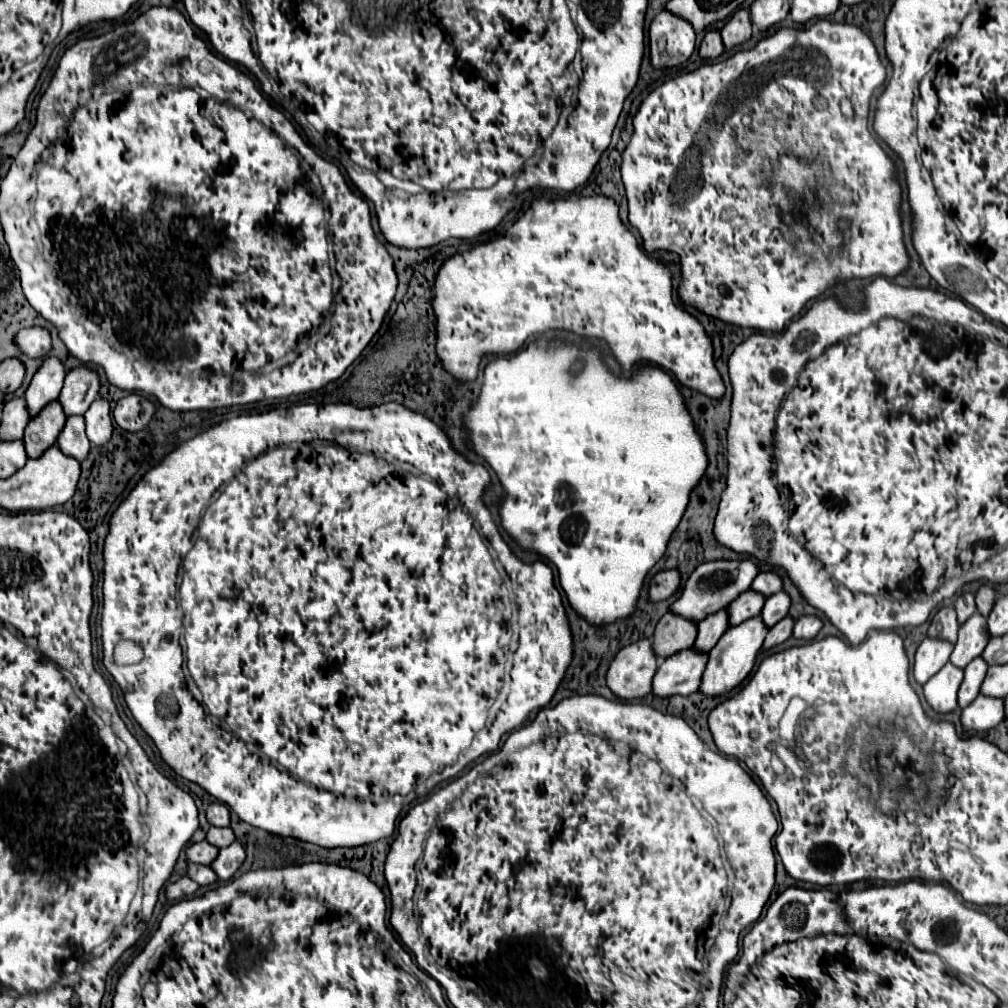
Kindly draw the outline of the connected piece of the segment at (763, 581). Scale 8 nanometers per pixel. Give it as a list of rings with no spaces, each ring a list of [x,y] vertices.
[[[760,572],[756,578],[754,578],[754,582],[752,582],[752,590],[756,590],[756,592],[762,592],[764,596],[772,596],[772,594],[776,594],[776,592],[780,592],[782,590],[782,578],[778,576],[778,574],[774,574],[774,572]]]

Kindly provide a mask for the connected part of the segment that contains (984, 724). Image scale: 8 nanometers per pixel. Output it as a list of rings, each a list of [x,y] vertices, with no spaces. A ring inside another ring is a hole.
[[[980,694],[968,708],[962,710],[962,726],[968,732],[990,730],[1004,720],[1004,702]]]

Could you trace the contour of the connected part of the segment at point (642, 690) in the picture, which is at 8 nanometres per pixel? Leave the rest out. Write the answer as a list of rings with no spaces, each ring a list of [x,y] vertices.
[[[638,640],[616,654],[608,668],[606,682],[620,698],[642,698],[652,692],[656,668],[658,656],[652,652],[652,640]]]

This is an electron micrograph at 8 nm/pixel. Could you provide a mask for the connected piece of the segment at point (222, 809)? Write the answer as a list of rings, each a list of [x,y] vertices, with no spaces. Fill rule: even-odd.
[[[214,802],[206,808],[206,818],[212,826],[228,826],[230,824],[230,810],[224,804]]]

